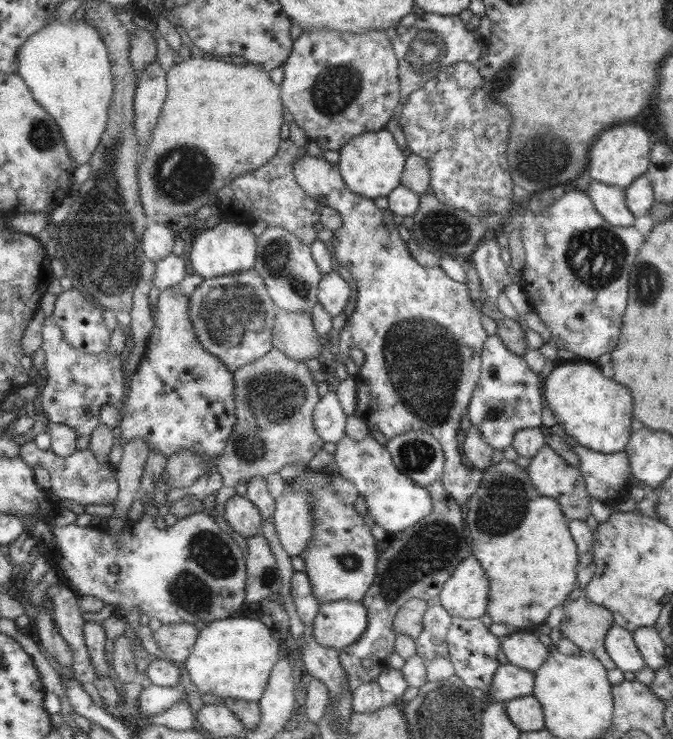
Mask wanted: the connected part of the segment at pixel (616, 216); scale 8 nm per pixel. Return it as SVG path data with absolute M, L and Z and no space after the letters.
M602 181L592 182L585 193L590 196L596 210L606 222L616 228L634 226L635 216L626 205L625 188L604 184Z

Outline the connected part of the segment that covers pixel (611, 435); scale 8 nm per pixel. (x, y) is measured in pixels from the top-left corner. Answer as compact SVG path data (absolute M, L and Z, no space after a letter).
M593 362L556 363L543 384L546 404L553 410L564 431L581 446L610 454L624 451L632 434L632 394L626 386L604 376Z

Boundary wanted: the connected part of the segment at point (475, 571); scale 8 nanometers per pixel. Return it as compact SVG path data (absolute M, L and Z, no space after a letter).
M470 555L453 570L439 595L440 605L453 617L480 618L486 614L489 599L489 575L482 563Z

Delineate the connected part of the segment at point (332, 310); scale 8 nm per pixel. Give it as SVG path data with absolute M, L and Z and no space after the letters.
M336 270L323 274L318 285L317 300L332 318L344 312L350 298L350 286Z

